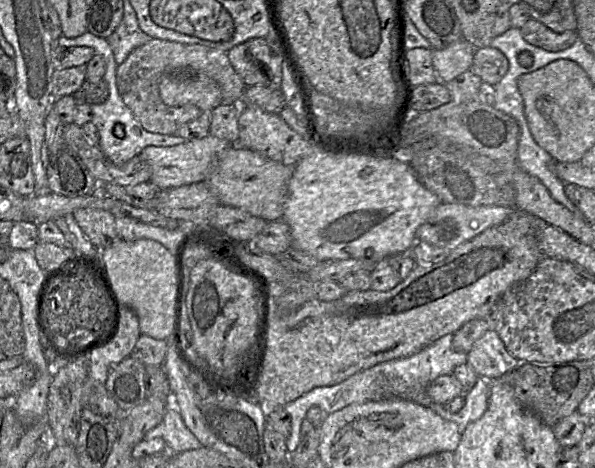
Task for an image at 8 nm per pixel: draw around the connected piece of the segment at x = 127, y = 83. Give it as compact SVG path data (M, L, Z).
M152 38L134 49L121 64L118 64L116 70L119 94L146 131L172 135L179 127L201 115L202 110L194 105L172 107L166 105L160 98L161 78L164 75L185 73L202 73L216 81L221 89L221 104L239 103L247 88L231 65L226 51L201 44L186 44Z

